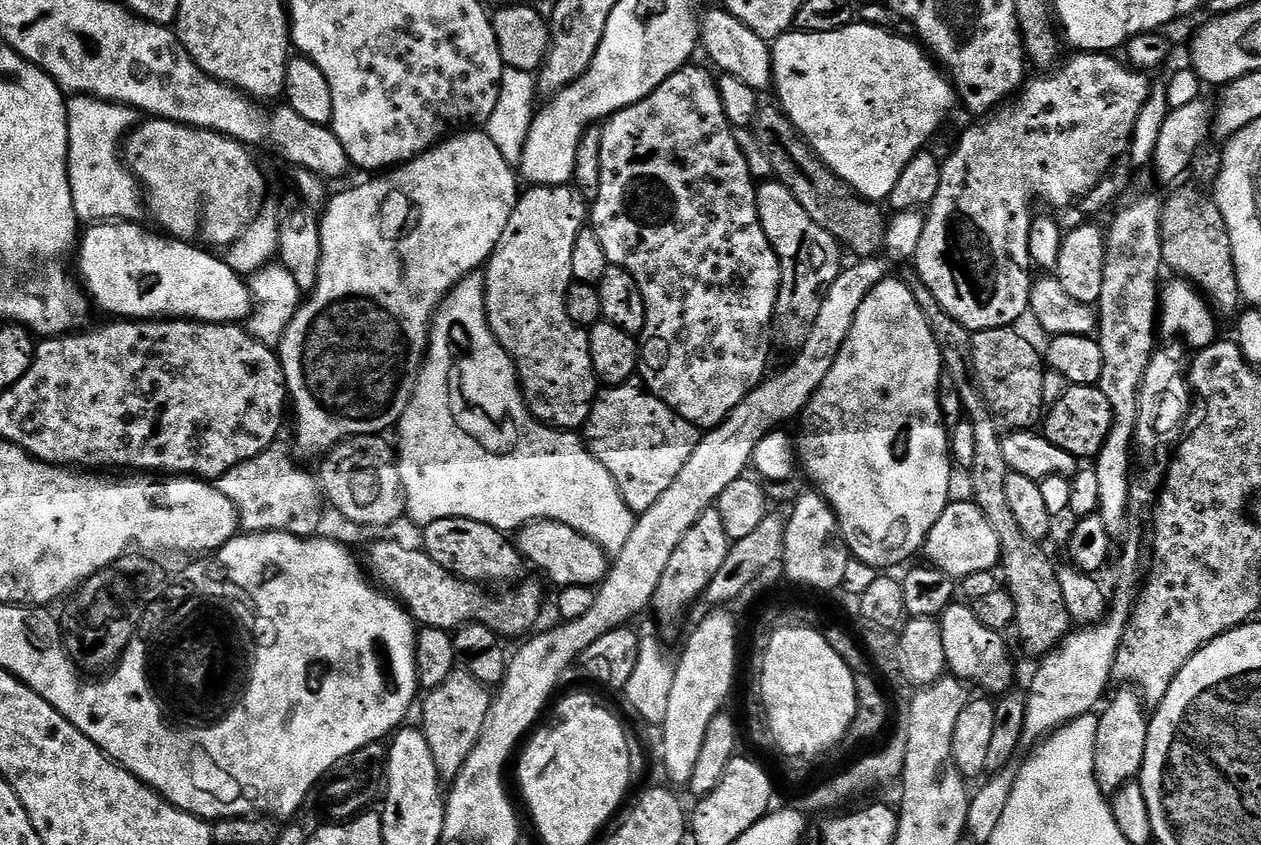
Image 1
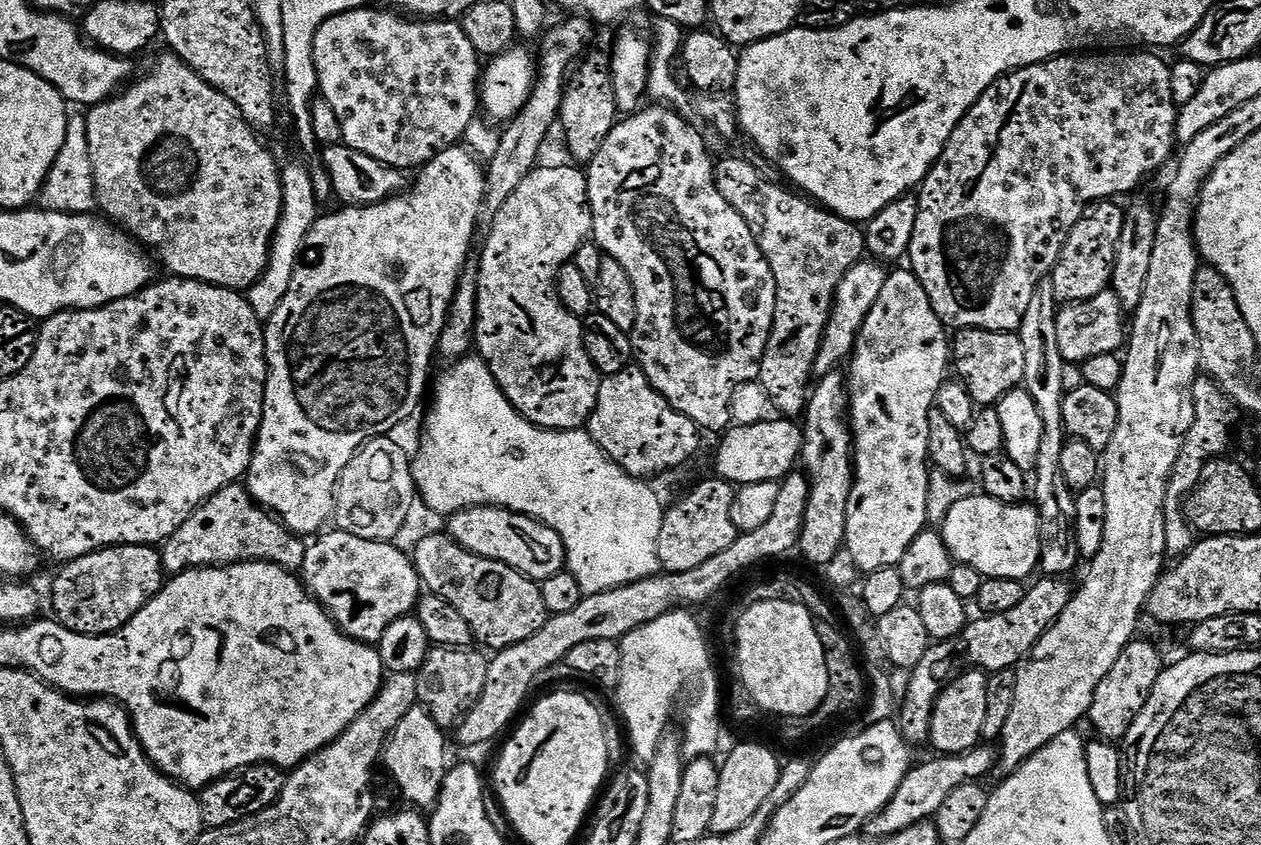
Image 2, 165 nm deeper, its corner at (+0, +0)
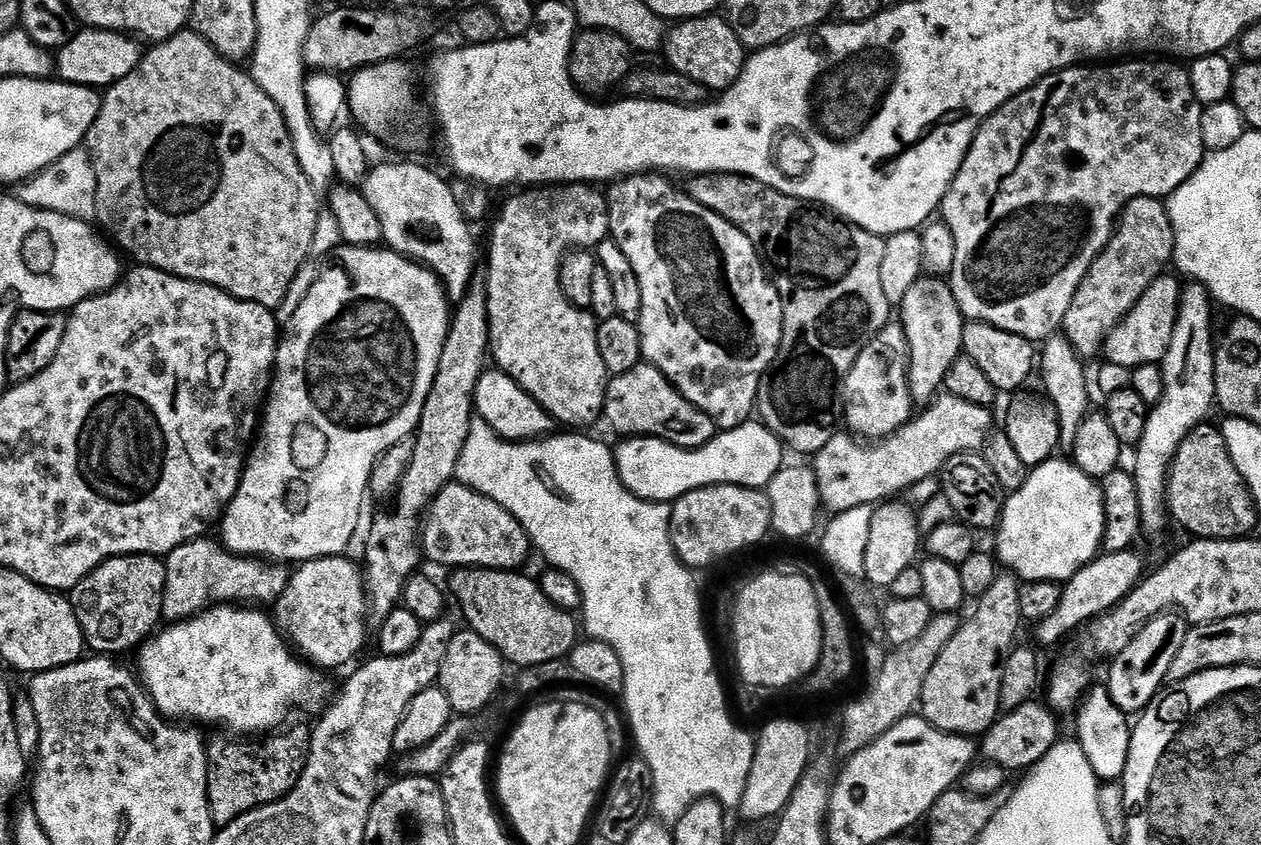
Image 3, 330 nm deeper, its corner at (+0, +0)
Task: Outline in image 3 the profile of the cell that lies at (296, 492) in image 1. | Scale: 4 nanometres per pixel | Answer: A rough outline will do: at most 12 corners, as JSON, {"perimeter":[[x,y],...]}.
{"perimeter":[[191,540],[164,560],[163,619],[272,606],[279,562]]}

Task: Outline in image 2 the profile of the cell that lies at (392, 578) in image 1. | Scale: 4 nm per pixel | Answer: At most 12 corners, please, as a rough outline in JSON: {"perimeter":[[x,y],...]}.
{"perimeter":[[339,530],[303,583],[348,637],[379,645],[422,599],[413,557]]}

